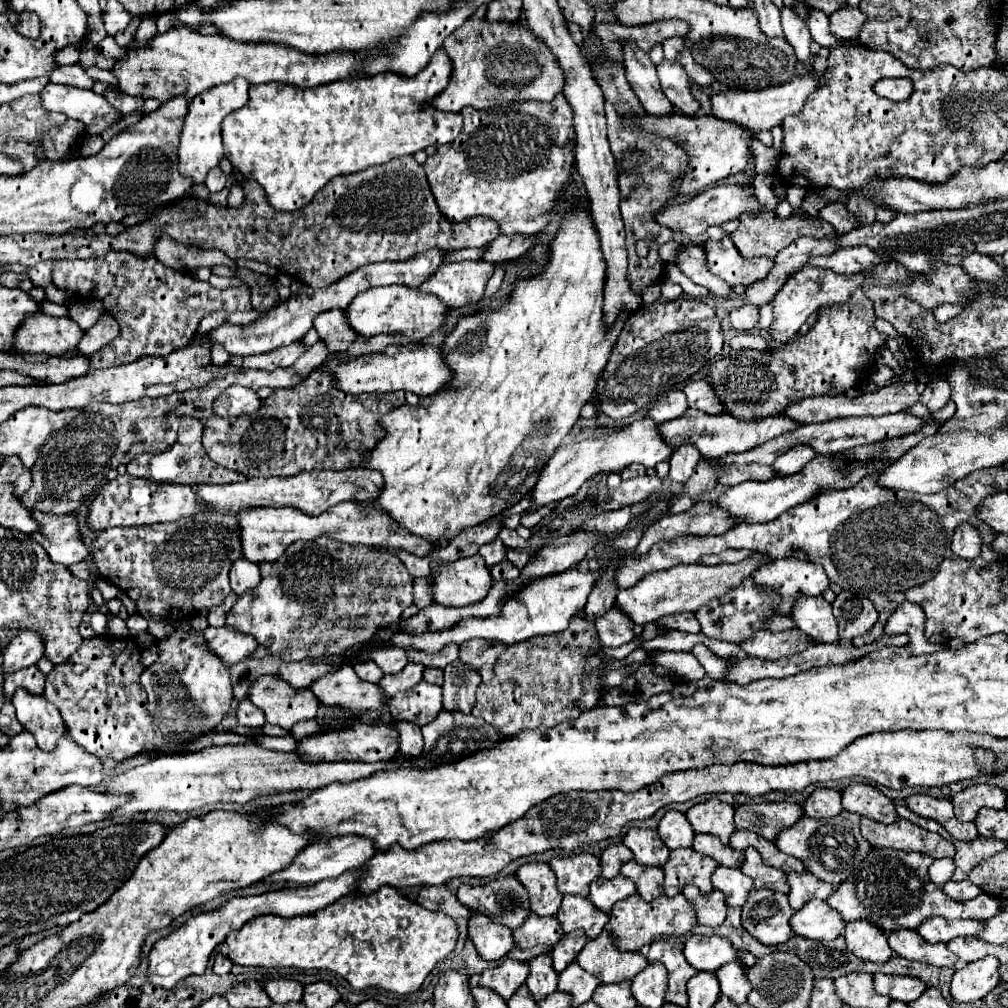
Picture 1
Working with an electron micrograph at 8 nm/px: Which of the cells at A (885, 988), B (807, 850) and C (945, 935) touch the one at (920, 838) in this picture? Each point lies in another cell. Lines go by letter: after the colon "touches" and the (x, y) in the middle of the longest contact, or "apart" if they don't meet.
A: apart
B: touches (861, 833)
C: apart

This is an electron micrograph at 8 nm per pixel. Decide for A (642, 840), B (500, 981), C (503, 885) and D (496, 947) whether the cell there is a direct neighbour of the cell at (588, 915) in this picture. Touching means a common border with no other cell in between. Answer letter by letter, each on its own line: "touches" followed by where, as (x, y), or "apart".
A: apart
B: apart
C: apart
D: apart

